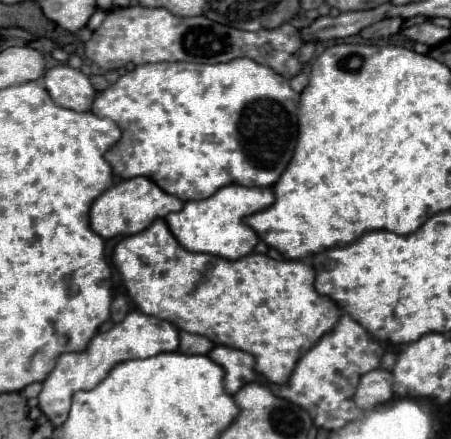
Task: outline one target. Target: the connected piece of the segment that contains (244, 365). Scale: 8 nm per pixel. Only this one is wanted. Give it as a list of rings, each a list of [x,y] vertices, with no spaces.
[[[218,345],[214,347],[210,353],[210,359],[214,359],[224,371],[224,387],[230,395],[234,395],[236,391],[240,391],[244,385],[254,383],[258,379],[256,371],[254,371],[254,357],[246,351],[240,349],[232,349],[232,347],[224,347]]]

